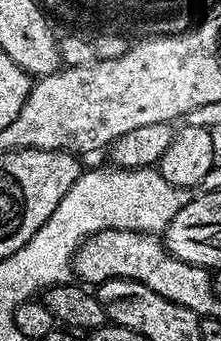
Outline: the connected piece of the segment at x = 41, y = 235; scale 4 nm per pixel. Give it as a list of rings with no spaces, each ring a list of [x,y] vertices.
[[[155,167],[111,171],[81,173],[46,222],[17,250],[19,254],[26,254],[22,286],[34,297],[51,286],[67,285],[74,276],[73,261],[77,251],[100,231],[161,233],[194,197],[189,187],[170,184],[166,175]]]

